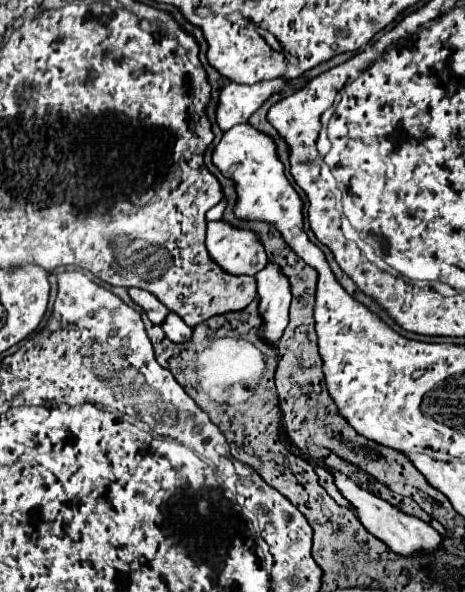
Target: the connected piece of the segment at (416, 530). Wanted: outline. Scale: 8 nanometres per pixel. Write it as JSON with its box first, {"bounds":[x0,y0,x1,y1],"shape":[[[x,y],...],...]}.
{"bounds":[331,470,443,556],"shape":[[[331,470],[333,476],[335,476],[335,484],[339,488],[339,492],[355,506],[357,514],[359,514],[359,520],[361,524],[373,534],[377,536],[379,540],[383,540],[395,554],[399,556],[413,556],[413,554],[421,554],[421,552],[435,552],[437,548],[441,548],[443,544],[443,538],[441,534],[431,528],[429,524],[425,524],[423,520],[415,518],[415,516],[407,516],[403,512],[399,512],[397,508],[393,508],[391,504],[387,504],[385,500],[377,498],[375,494],[371,494],[369,490],[363,490],[359,488],[351,478],[347,478],[345,474],[337,472],[337,470]]]}

